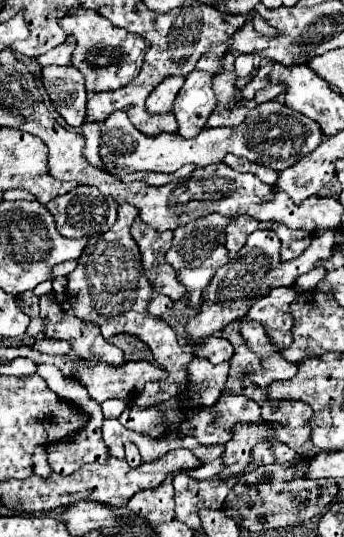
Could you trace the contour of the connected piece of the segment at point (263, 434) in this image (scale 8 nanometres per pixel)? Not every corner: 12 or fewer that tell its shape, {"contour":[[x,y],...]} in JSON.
{"contour":[[240,423],[224,445],[220,481],[242,473],[276,423]]}

